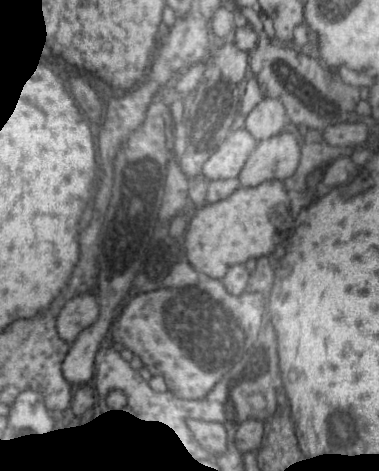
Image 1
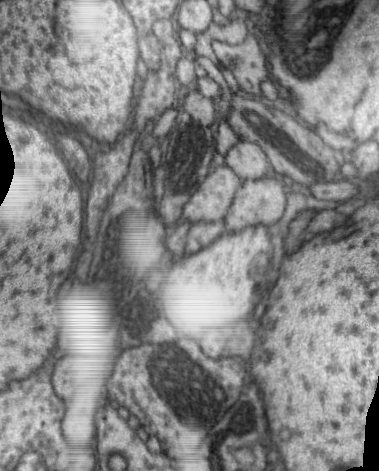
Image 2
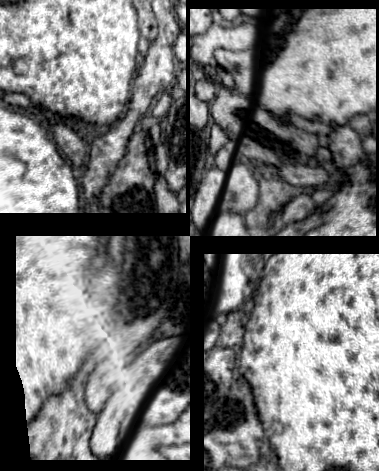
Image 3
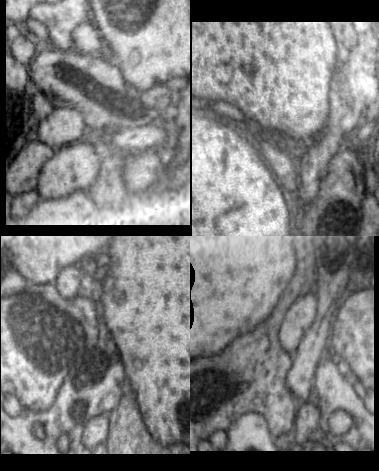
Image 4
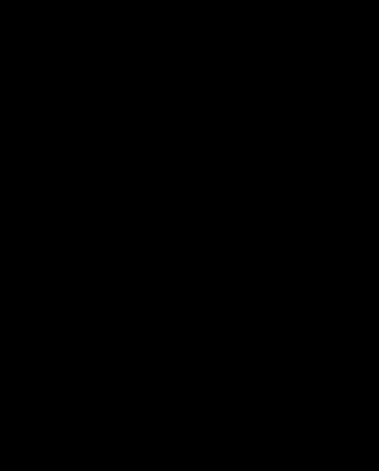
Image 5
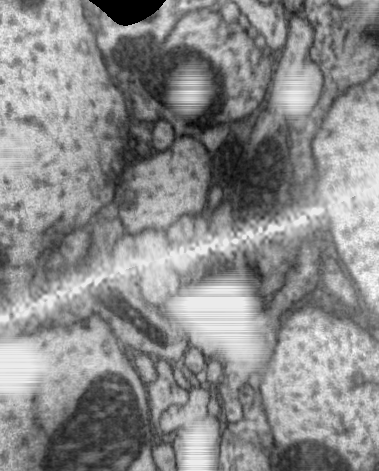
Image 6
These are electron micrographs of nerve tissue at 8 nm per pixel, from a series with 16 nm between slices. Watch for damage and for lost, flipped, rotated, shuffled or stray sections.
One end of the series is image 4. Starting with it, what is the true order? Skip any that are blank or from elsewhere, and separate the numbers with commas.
4, 6, 3, 1, 2

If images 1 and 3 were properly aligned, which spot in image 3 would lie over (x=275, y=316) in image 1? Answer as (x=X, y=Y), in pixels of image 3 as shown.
(x=248, y=370)

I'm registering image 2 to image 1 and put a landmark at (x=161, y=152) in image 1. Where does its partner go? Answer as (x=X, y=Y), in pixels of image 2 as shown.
(x=141, y=200)

